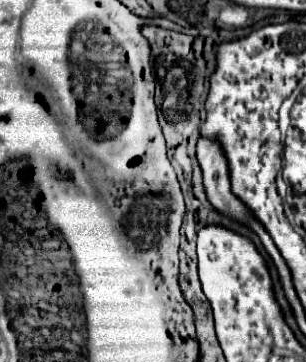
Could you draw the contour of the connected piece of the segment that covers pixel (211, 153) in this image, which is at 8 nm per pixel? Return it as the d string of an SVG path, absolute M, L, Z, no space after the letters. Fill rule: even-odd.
M201 137L197 143L197 159L203 169L205 193L209 195L211 205L237 221L249 219L249 227L259 235L259 239L265 247L265 243L271 239L271 235L267 233L263 223L259 223L259 219L255 219L251 209L231 191L229 163L227 163L221 143L211 137Z

